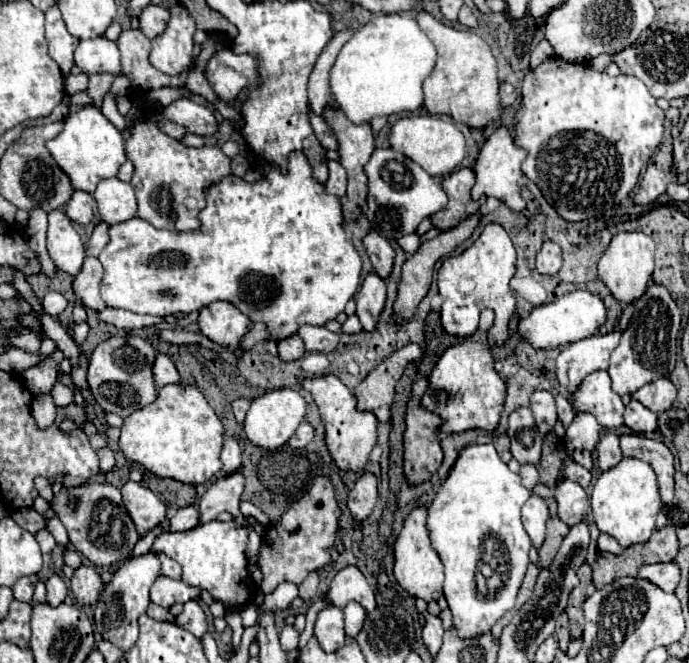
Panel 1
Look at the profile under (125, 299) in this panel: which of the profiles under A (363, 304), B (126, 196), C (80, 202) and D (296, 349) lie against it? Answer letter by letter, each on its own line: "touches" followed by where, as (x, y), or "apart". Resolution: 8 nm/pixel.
A: touches (357, 289)
B: touches (122, 220)
C: apart
D: touches (286, 336)

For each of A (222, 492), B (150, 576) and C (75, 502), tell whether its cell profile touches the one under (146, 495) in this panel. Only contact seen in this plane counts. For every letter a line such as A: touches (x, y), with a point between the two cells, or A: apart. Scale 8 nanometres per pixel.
A: apart
B: apart
C: touches (128, 513)

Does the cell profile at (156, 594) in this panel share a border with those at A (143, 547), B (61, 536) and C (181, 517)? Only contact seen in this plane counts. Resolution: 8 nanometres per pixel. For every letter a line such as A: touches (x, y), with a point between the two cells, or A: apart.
A: apart
B: apart
C: apart

